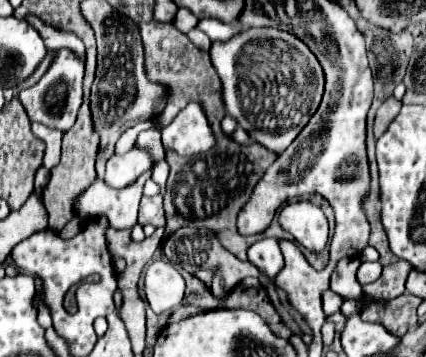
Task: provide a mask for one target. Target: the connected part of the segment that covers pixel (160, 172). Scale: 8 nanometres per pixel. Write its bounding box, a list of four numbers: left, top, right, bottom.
[152,160,169,194]

